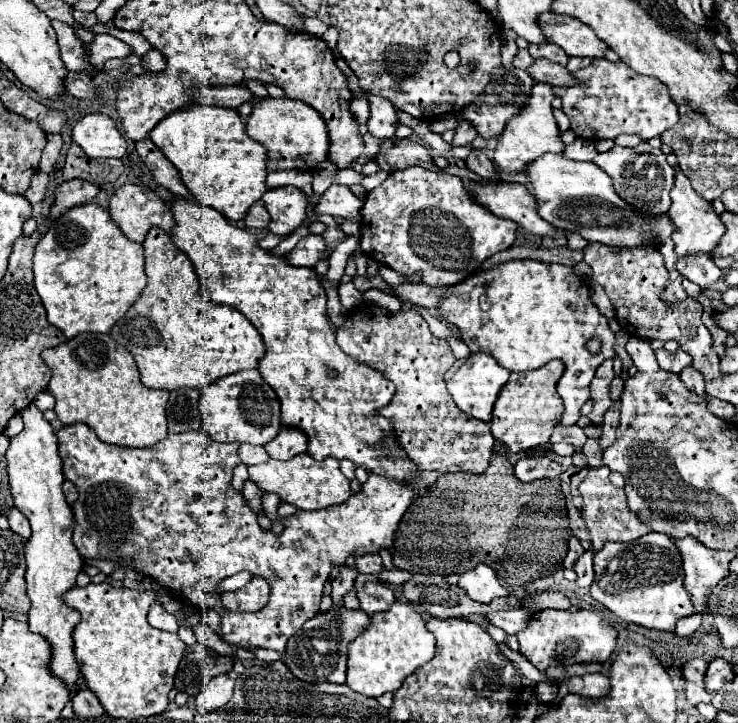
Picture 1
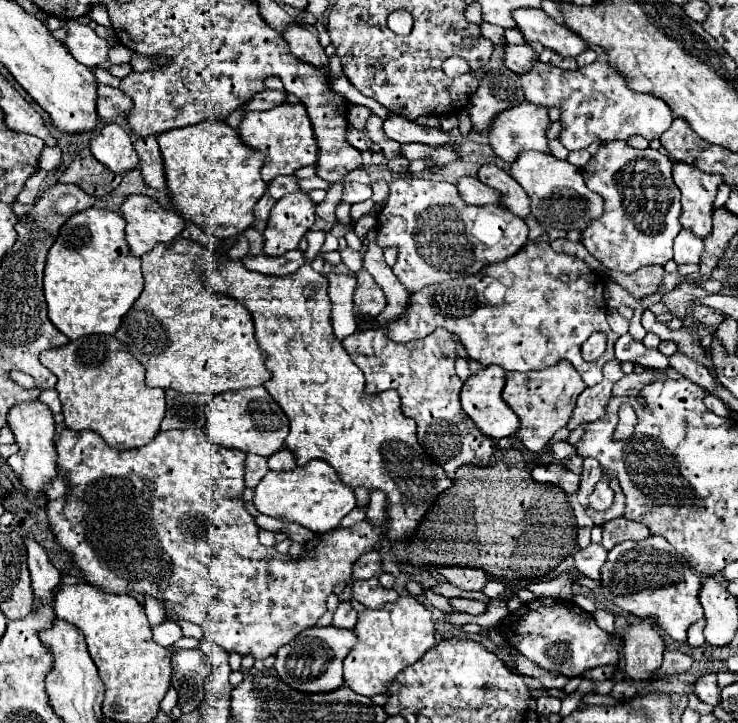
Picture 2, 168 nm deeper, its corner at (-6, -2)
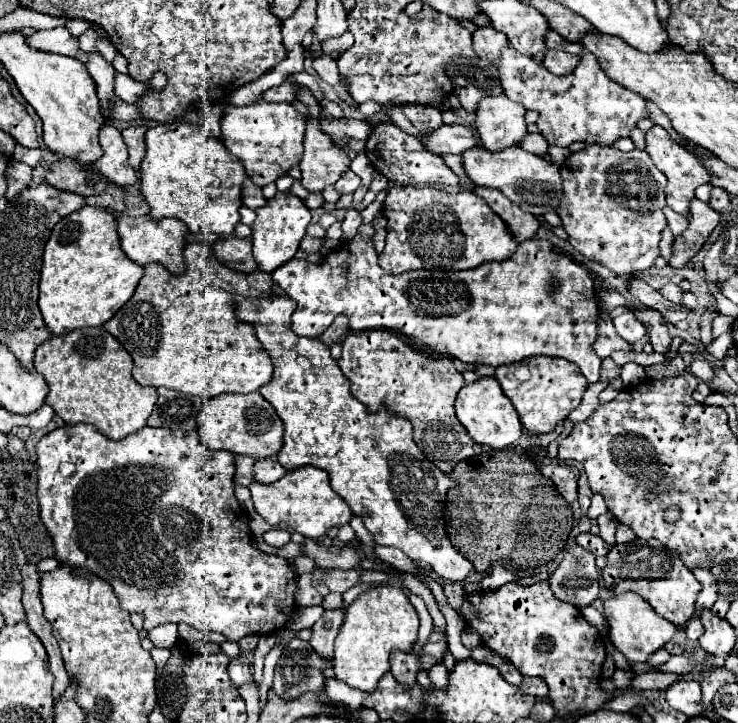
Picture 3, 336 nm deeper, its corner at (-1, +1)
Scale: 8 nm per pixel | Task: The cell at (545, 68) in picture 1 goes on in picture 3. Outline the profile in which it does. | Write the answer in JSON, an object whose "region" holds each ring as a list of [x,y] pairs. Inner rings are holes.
{"region":[[[480,27],[480,29],[476,29],[472,33],[472,41],[474,41],[474,53],[480,59],[486,59],[486,61],[492,61],[492,63],[498,61],[500,51],[504,47],[508,47],[506,35],[494,31],[492,27]]]}

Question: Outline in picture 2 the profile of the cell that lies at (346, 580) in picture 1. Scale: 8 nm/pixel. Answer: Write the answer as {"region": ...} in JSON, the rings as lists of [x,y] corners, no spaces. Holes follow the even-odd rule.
{"region":[[[349,600],[339,602],[337,610],[335,610],[335,618],[333,618],[333,626],[339,628],[353,628],[357,624],[357,612],[353,610]]]}

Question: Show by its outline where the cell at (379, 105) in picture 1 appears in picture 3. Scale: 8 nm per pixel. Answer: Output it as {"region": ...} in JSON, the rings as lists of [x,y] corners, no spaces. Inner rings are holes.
{"region":[[[442,125],[430,137],[426,137],[424,147],[432,153],[464,153],[476,147],[476,139],[466,125]]]}

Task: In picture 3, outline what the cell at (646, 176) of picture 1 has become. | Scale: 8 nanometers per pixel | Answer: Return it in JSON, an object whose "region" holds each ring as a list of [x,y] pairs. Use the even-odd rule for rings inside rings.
{"region":[[[586,145],[582,151],[572,153],[562,165],[562,193],[564,199],[558,203],[558,215],[562,219],[562,227],[568,233],[570,245],[586,255],[592,261],[608,267],[618,275],[630,275],[634,271],[646,271],[652,267],[654,259],[658,257],[658,241],[660,231],[666,227],[666,217],[662,207],[666,205],[666,177],[658,169],[654,169],[652,159],[646,151],[634,149],[622,153],[614,147],[602,145]]]}

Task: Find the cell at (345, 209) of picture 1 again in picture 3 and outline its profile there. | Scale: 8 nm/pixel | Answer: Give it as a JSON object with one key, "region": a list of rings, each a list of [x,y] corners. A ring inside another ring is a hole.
{"region":[[[346,171],[342,173],[342,177],[334,183],[334,187],[338,189],[338,193],[354,193],[360,187],[360,177],[354,171]]]}

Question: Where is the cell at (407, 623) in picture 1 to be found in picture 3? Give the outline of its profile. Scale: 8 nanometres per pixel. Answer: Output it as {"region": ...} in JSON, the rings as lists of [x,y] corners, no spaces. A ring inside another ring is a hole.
{"region":[[[378,585],[362,595],[358,595],[354,599],[354,603],[344,611],[344,623],[336,635],[336,649],[334,649],[334,671],[336,671],[336,679],[348,683],[350,687],[354,689],[360,689],[360,691],[374,691],[380,677],[384,673],[388,673],[390,669],[390,663],[388,663],[388,657],[390,657],[390,651],[396,647],[396,649],[410,649],[414,643],[416,643],[416,637],[418,637],[418,613],[414,611],[414,607],[410,605],[406,593],[402,591],[402,587],[398,585]]]}

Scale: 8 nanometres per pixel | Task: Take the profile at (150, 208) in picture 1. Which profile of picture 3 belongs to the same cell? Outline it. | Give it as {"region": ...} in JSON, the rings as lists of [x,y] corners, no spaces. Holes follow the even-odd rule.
{"region":[[[120,217],[118,219],[118,233],[122,239],[122,249],[124,253],[136,261],[140,267],[148,263],[160,263],[164,269],[168,269],[172,275],[182,275],[186,265],[182,257],[182,249],[186,247],[186,237],[188,229],[182,225],[182,221],[174,219],[162,219],[162,221],[152,221],[150,217]]]}

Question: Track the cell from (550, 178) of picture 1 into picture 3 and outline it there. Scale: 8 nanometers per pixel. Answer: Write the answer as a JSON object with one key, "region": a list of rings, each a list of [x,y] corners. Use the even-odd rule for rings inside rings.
{"region":[[[474,147],[466,153],[462,153],[464,159],[464,169],[468,177],[474,181],[478,187],[492,187],[500,189],[512,203],[516,203],[520,209],[532,213],[532,215],[544,215],[546,211],[554,211],[556,203],[562,197],[562,179],[558,165],[550,165],[538,155],[532,155],[524,151],[522,147],[510,147],[502,151],[490,153],[484,147]]]}

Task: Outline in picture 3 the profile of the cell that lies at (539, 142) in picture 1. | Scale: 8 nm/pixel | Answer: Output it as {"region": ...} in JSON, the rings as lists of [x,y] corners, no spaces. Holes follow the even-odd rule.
{"region":[[[506,95],[482,99],[476,109],[476,129],[482,145],[490,151],[518,145],[528,133],[524,113],[526,109]]]}

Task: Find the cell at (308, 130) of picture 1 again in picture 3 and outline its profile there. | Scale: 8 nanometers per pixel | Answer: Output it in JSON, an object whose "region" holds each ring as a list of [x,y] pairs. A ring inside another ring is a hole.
{"region":[[[262,99],[252,101],[244,107],[228,105],[222,115],[222,143],[224,147],[236,155],[244,167],[248,177],[258,185],[264,187],[278,177],[286,175],[290,167],[298,165],[298,157],[302,157],[302,141],[304,141],[304,127],[306,119],[302,113],[294,109],[290,103],[268,103]]]}

